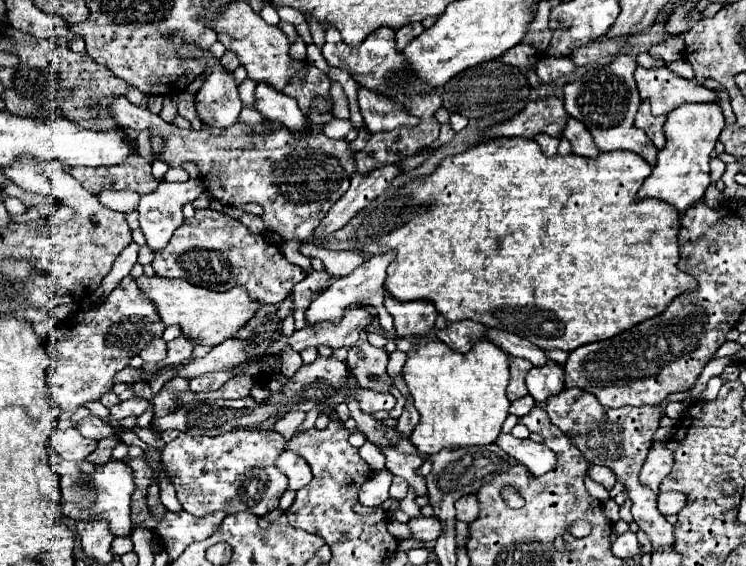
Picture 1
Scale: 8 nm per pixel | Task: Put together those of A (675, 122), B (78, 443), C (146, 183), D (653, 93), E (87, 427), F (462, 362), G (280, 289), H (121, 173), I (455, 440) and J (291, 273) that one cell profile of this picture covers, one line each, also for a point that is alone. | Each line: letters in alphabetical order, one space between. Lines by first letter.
A
B
C H
D
E
F I
G J

